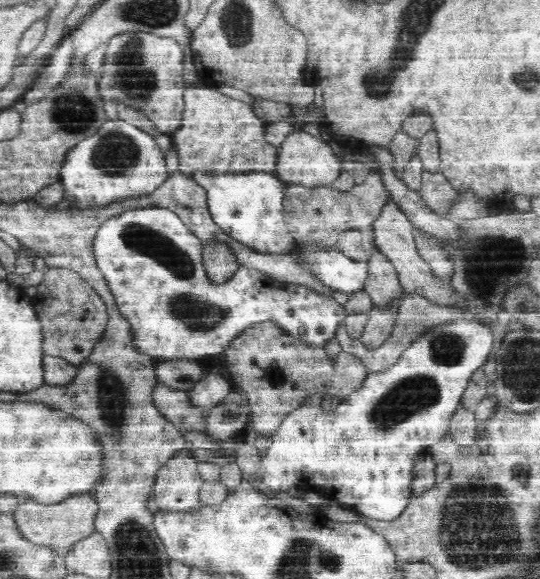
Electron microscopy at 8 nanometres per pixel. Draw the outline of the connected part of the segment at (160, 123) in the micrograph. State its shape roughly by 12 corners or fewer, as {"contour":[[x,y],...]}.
{"contour":[[111,39],[105,98],[137,106],[173,134],[185,112],[179,41]]}

